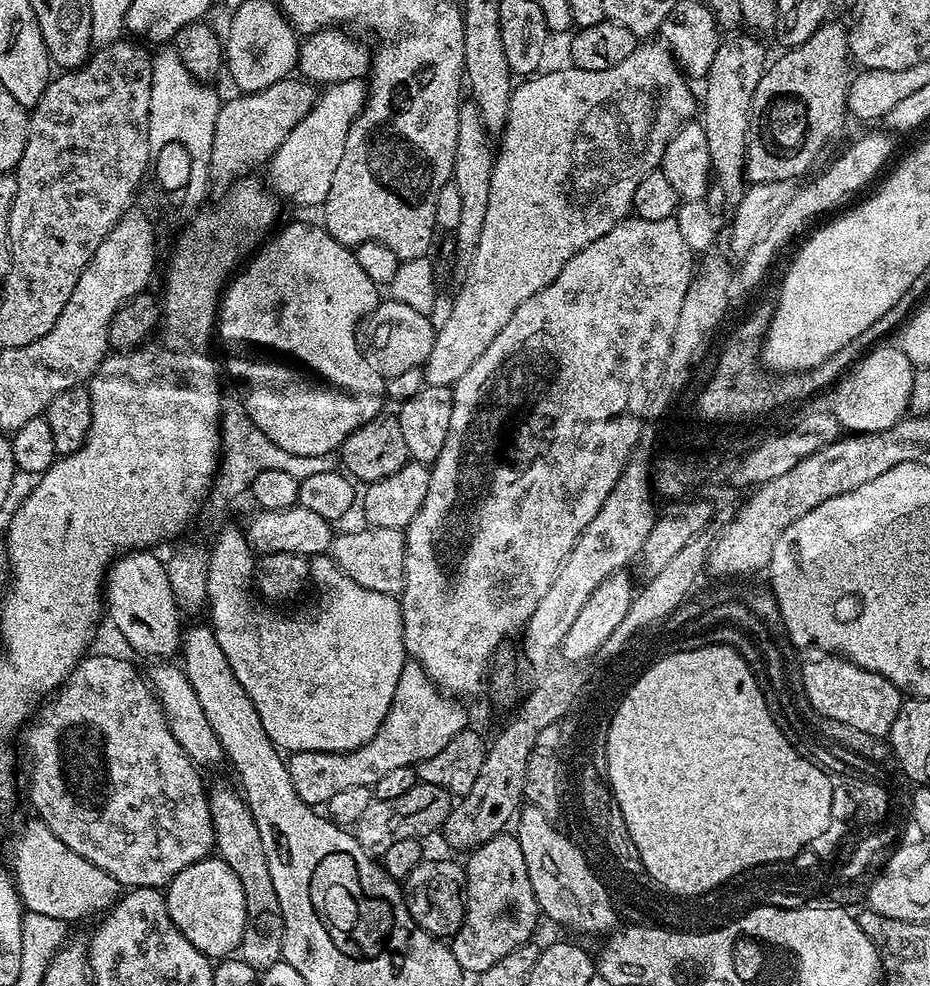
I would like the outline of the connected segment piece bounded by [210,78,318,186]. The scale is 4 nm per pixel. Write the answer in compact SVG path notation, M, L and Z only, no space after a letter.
M289 78L274 82L274 86L266 86L257 92L236 94L233 100L225 99L218 110L218 122L214 122L214 150L210 154L211 179L215 183L217 180L218 183L224 184L223 186L228 186L237 178L254 170L252 168L258 164L267 165L278 150L278 146L282 146L282 142L286 142L286 134L290 134L290 130L294 130L294 126L298 126L298 122L302 122L302 118L306 118L306 114L310 114L310 110L316 105L317 95L317 85L312 84L309 80Z

